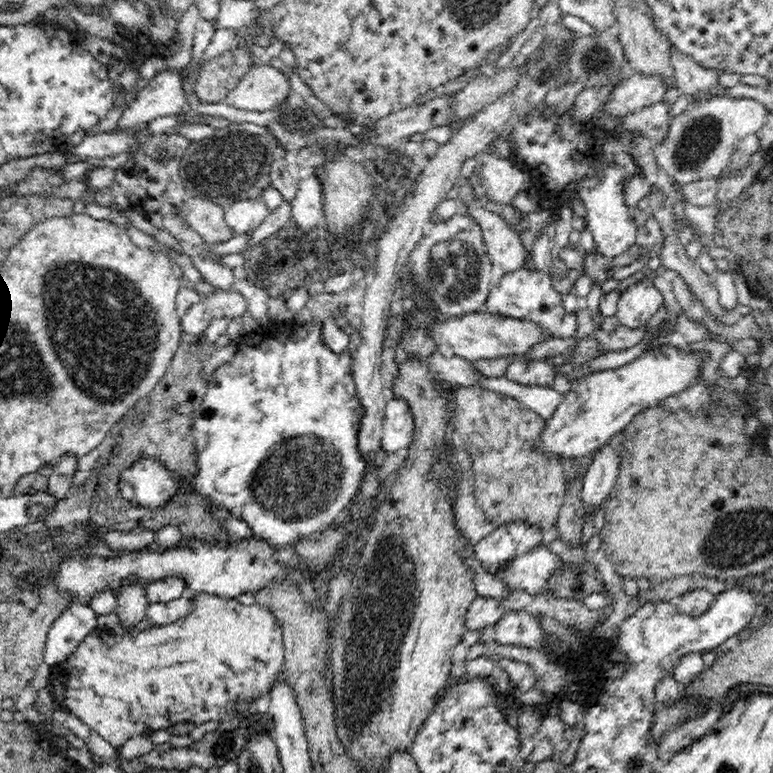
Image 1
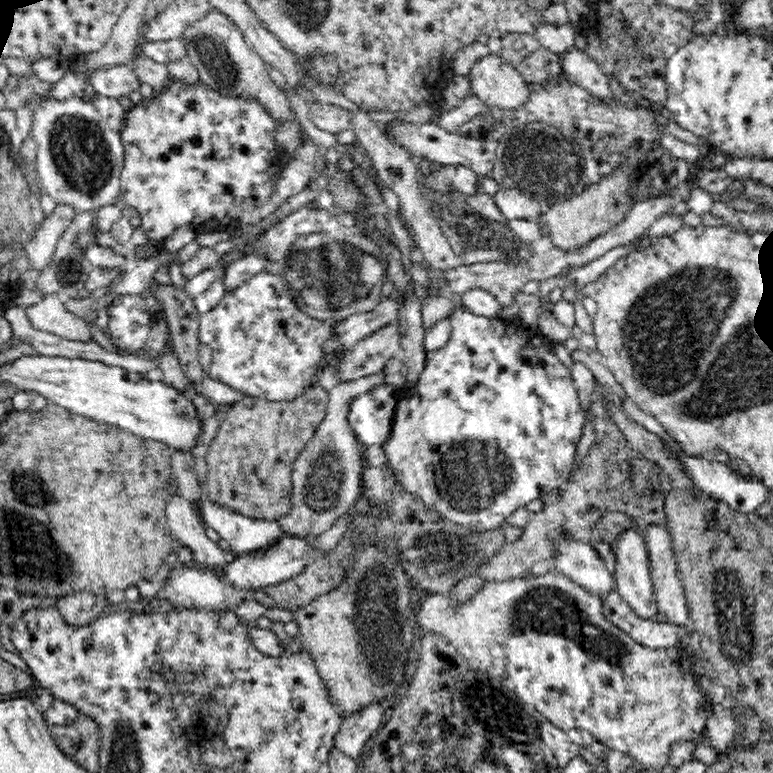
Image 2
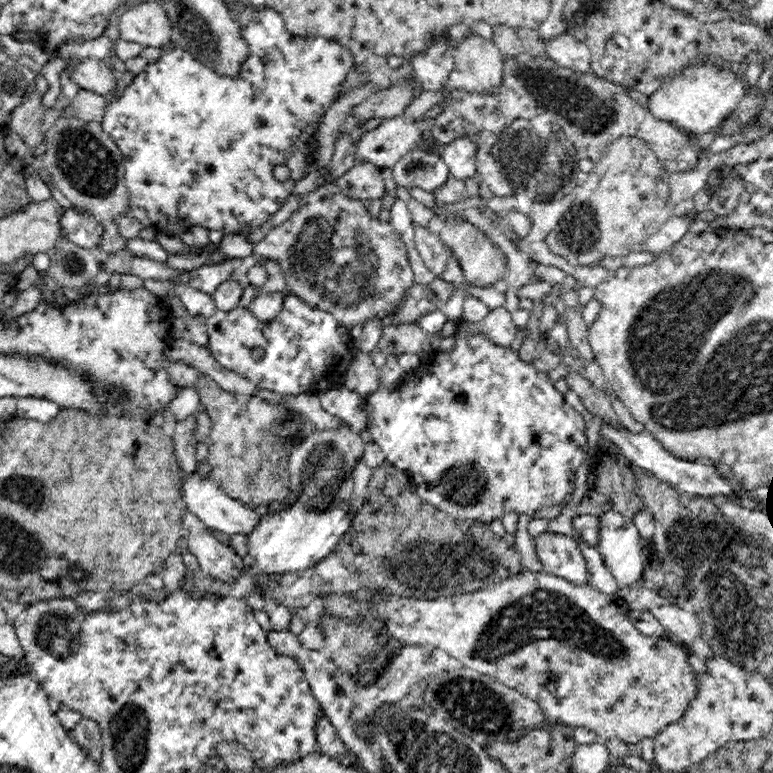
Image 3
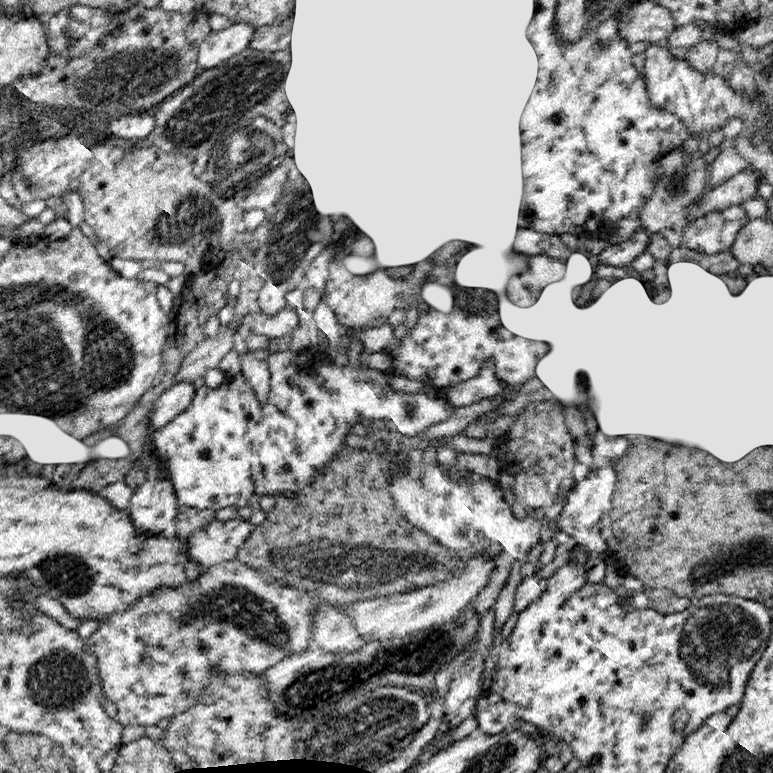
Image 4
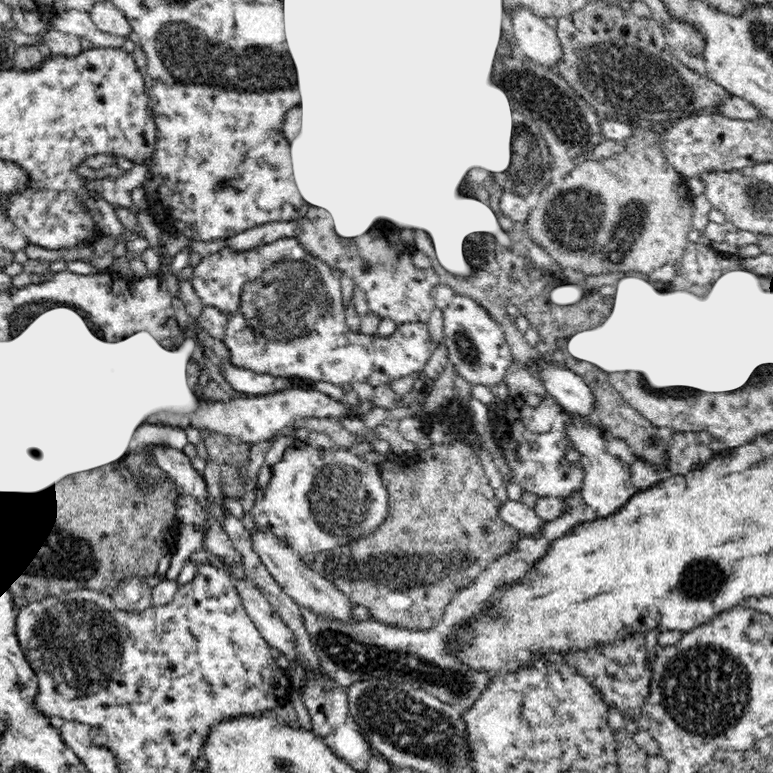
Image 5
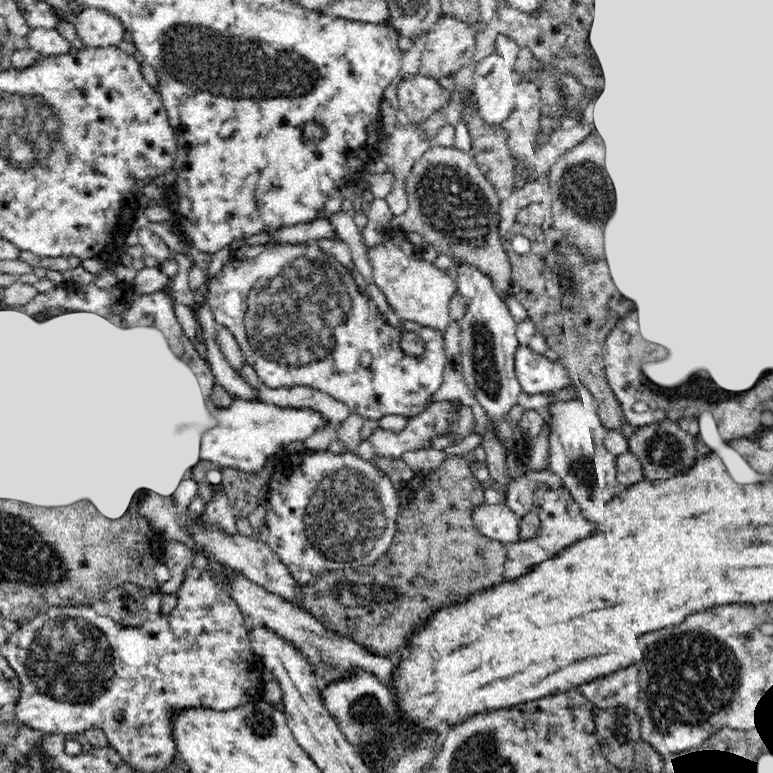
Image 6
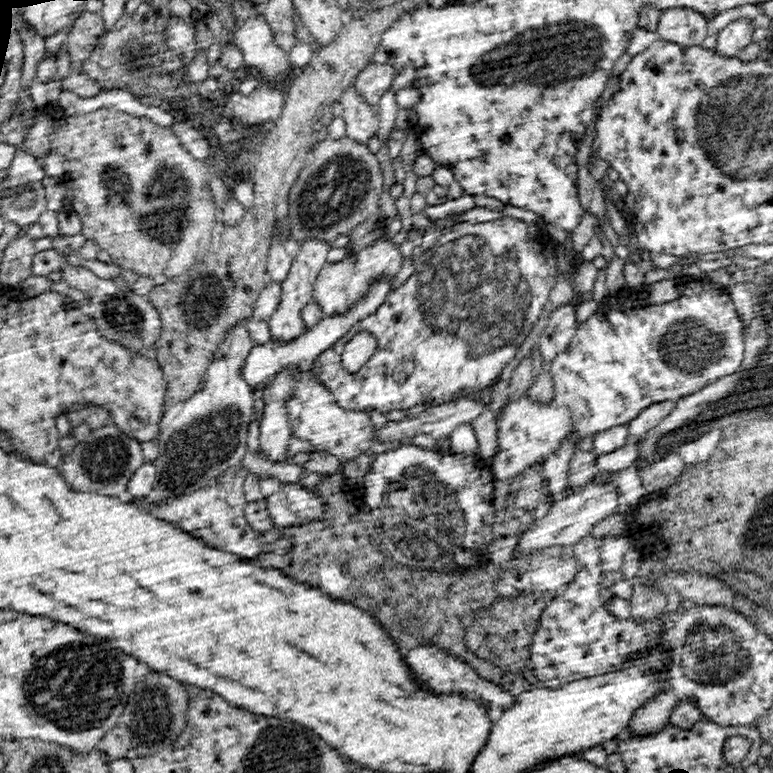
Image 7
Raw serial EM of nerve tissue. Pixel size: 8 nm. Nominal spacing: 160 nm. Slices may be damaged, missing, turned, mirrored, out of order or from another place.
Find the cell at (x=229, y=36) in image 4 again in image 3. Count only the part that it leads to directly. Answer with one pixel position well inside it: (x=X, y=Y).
(x=568, y=50)

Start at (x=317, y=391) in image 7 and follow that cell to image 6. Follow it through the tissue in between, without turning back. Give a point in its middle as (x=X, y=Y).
(x=440, y=419)

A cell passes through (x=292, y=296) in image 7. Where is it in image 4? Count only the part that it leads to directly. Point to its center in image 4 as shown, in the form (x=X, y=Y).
(x=272, y=296)

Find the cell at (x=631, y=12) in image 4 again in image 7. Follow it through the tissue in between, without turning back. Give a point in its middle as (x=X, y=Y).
(x=684, y=28)

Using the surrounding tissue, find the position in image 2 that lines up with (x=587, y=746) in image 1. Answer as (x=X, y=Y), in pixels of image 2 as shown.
(x=169, y=759)

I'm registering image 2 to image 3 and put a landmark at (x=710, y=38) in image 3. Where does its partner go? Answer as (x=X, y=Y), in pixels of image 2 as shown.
(x=708, y=33)

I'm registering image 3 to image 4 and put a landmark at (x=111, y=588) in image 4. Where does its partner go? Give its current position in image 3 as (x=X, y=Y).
(x=645, y=600)

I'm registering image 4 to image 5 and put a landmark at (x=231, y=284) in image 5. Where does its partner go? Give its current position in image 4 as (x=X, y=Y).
(x=535, y=282)

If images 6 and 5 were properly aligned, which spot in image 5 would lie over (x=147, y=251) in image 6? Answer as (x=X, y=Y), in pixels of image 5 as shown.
(x=138, y=242)

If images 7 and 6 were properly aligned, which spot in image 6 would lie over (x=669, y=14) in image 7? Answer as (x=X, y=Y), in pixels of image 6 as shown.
(x=102, y=13)

